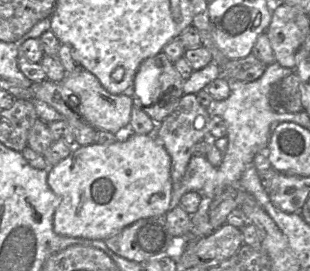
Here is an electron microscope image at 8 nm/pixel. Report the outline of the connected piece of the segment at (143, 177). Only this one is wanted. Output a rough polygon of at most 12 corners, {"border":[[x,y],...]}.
{"border":[[156,138],[80,146],[50,167],[62,236],[104,241],[166,214]]}

